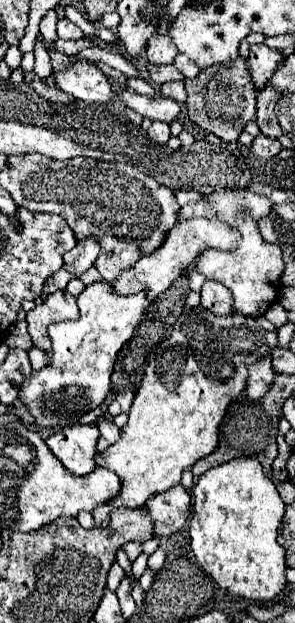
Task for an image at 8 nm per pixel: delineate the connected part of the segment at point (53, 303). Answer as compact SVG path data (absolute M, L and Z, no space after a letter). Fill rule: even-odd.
M58 290L50 294L40 306L26 314L28 332L32 336L32 344L44 352L52 350L52 342L48 338L48 326L62 320L76 320L80 318L76 298L66 290Z

